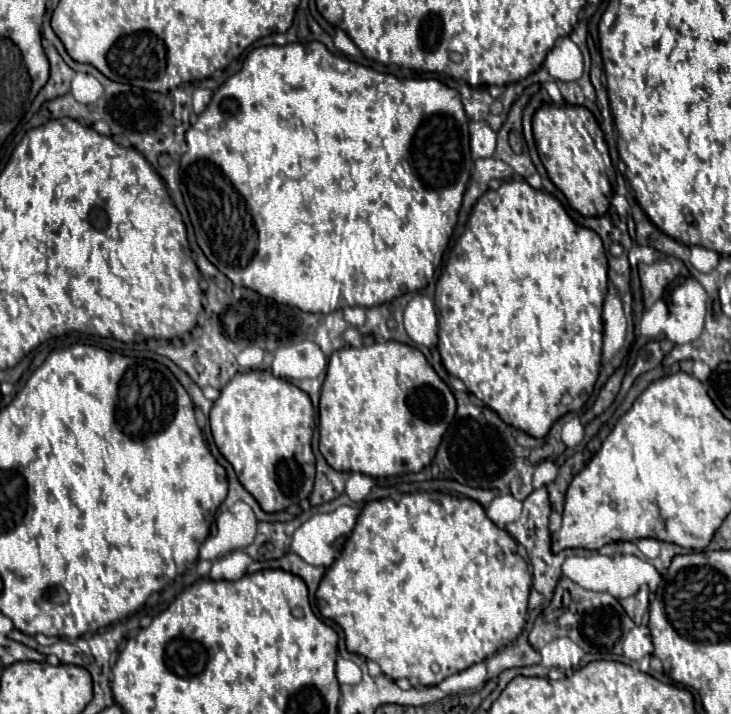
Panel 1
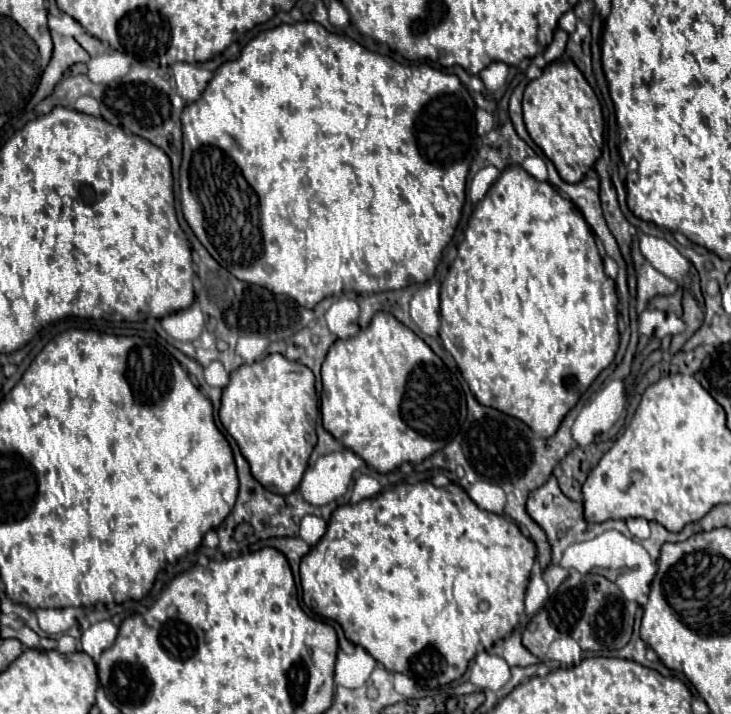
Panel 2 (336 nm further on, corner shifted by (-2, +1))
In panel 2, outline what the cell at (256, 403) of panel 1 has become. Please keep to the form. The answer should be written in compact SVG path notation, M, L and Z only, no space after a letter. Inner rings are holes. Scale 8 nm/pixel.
M270 353L262 361L252 365L240 365L230 373L230 383L222 391L220 421L224 429L234 437L242 455L250 463L252 475L272 493L292 493L306 471L308 457L316 445L316 417L318 417L318 395L314 389L314 373L298 363L288 361L280 353Z

